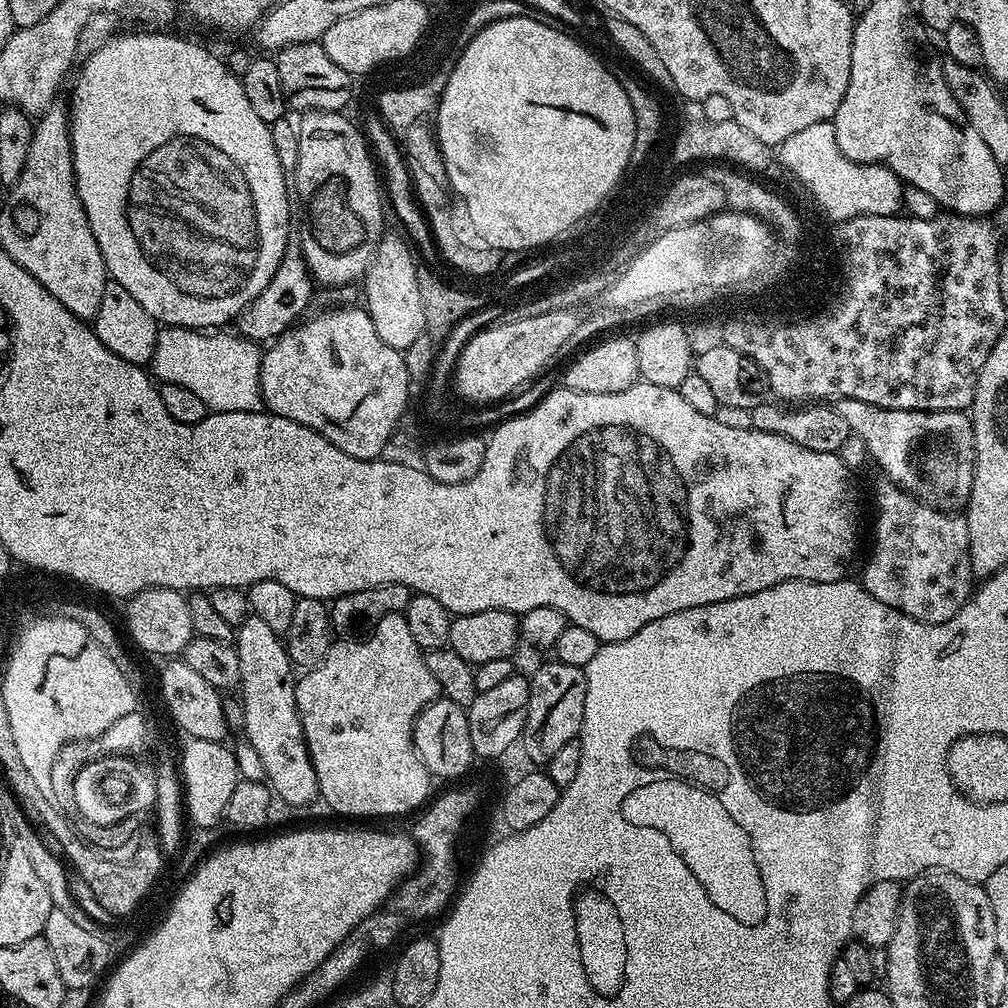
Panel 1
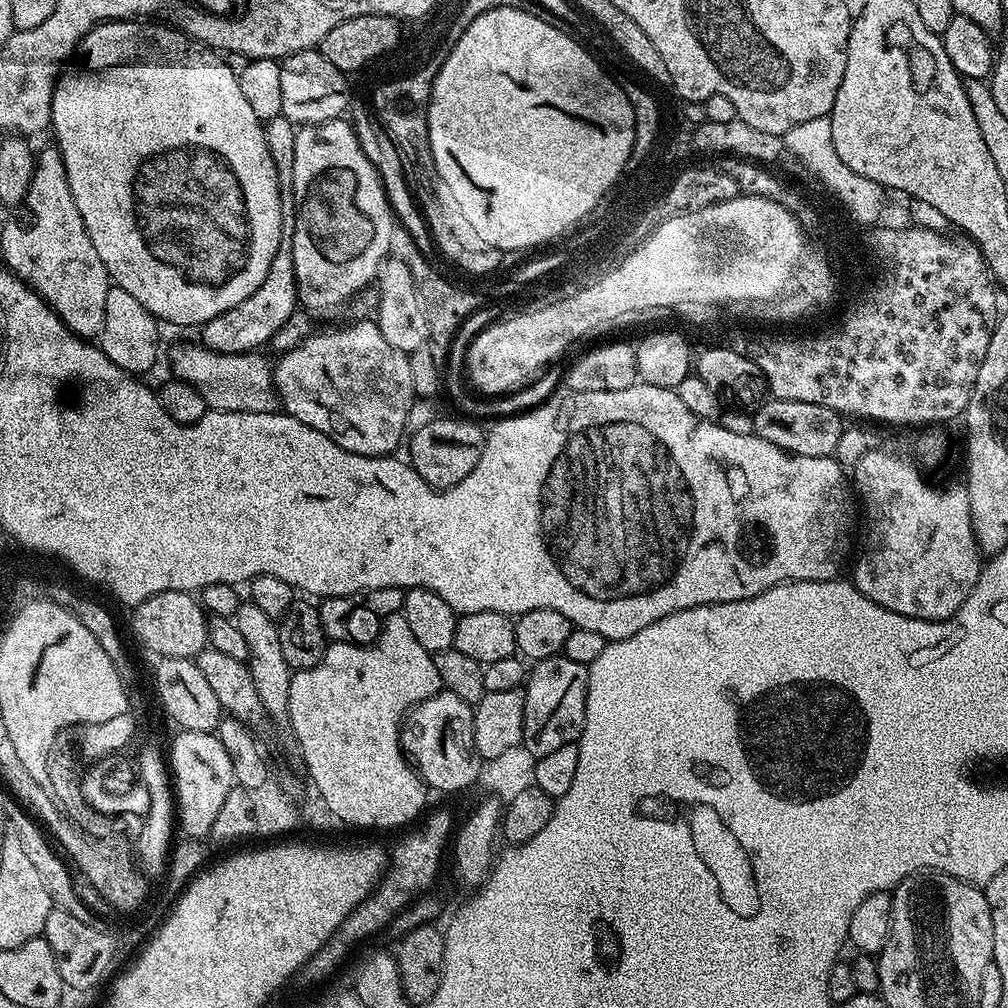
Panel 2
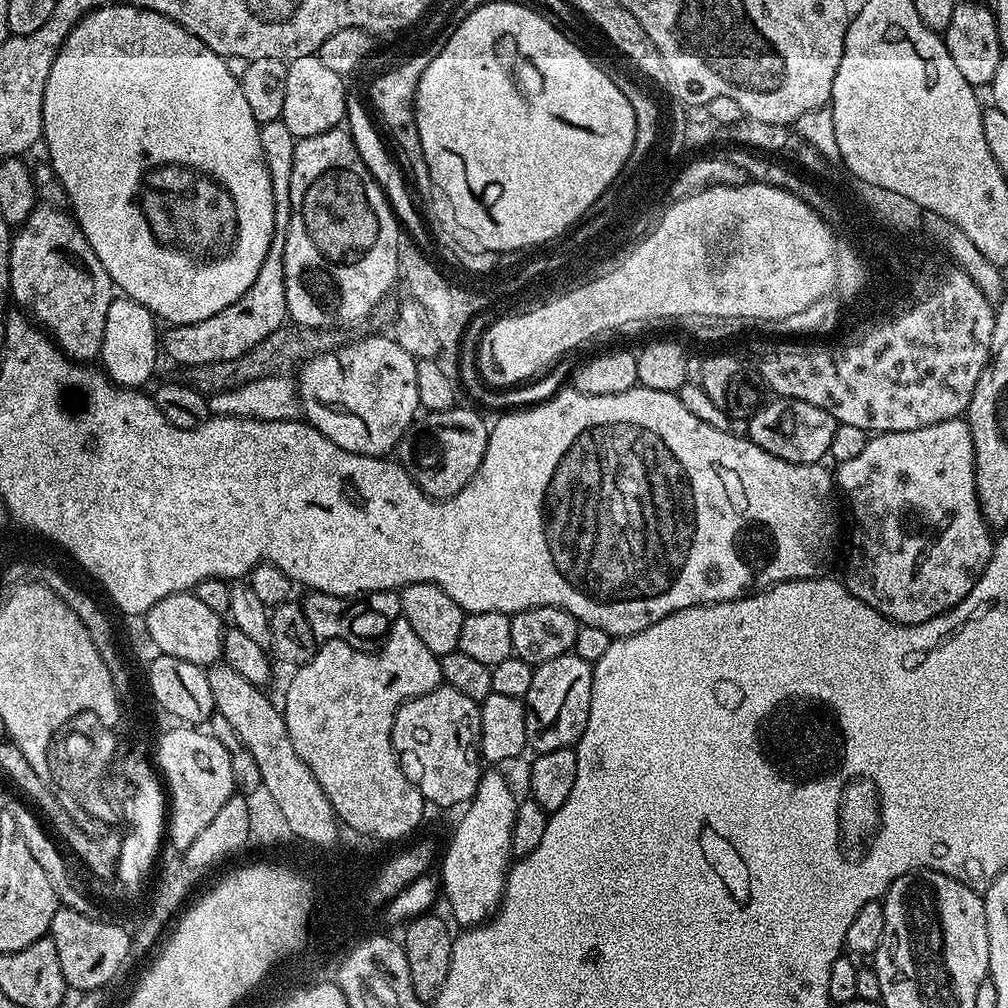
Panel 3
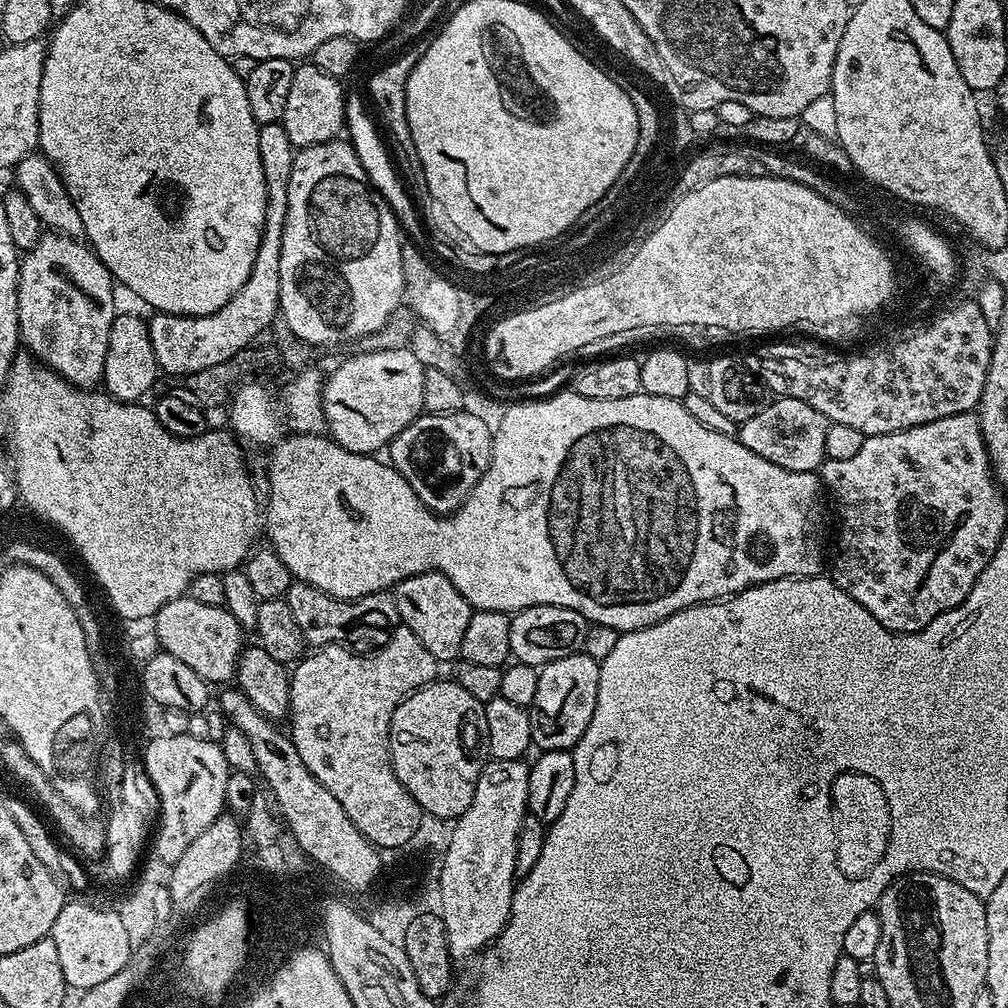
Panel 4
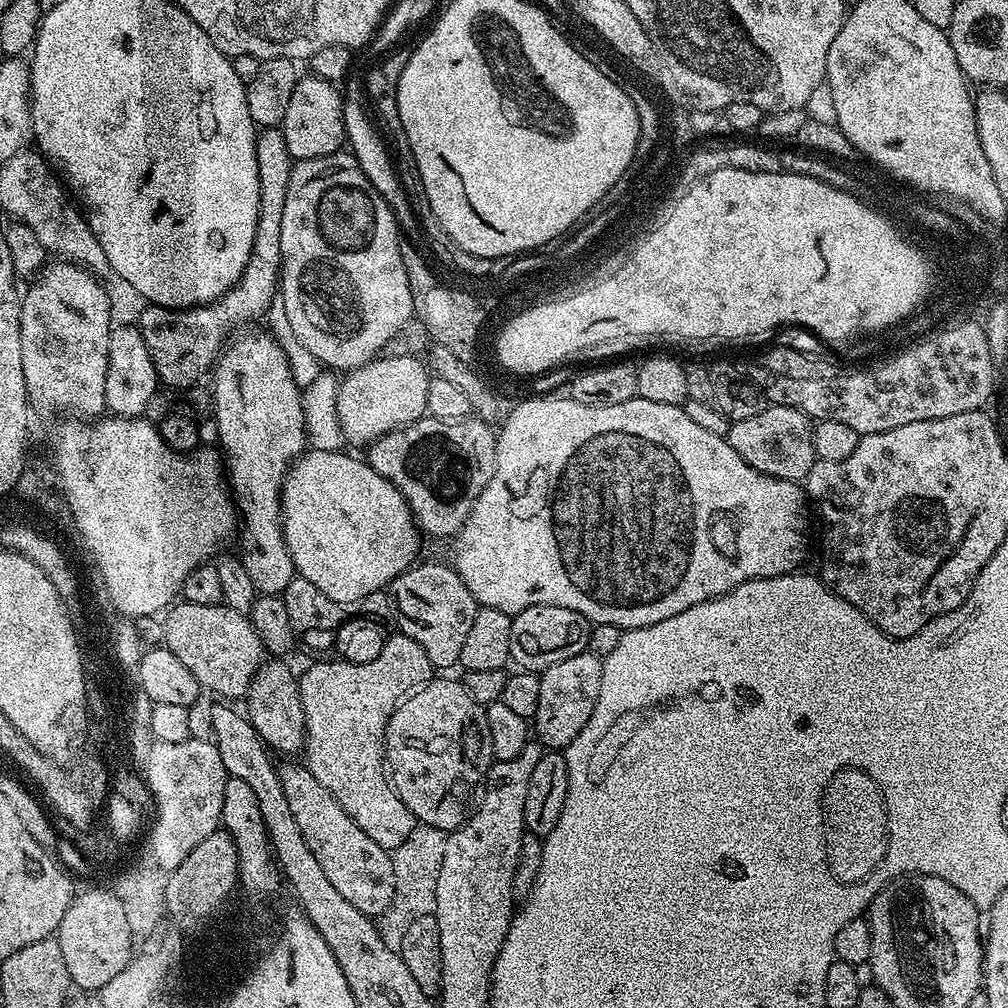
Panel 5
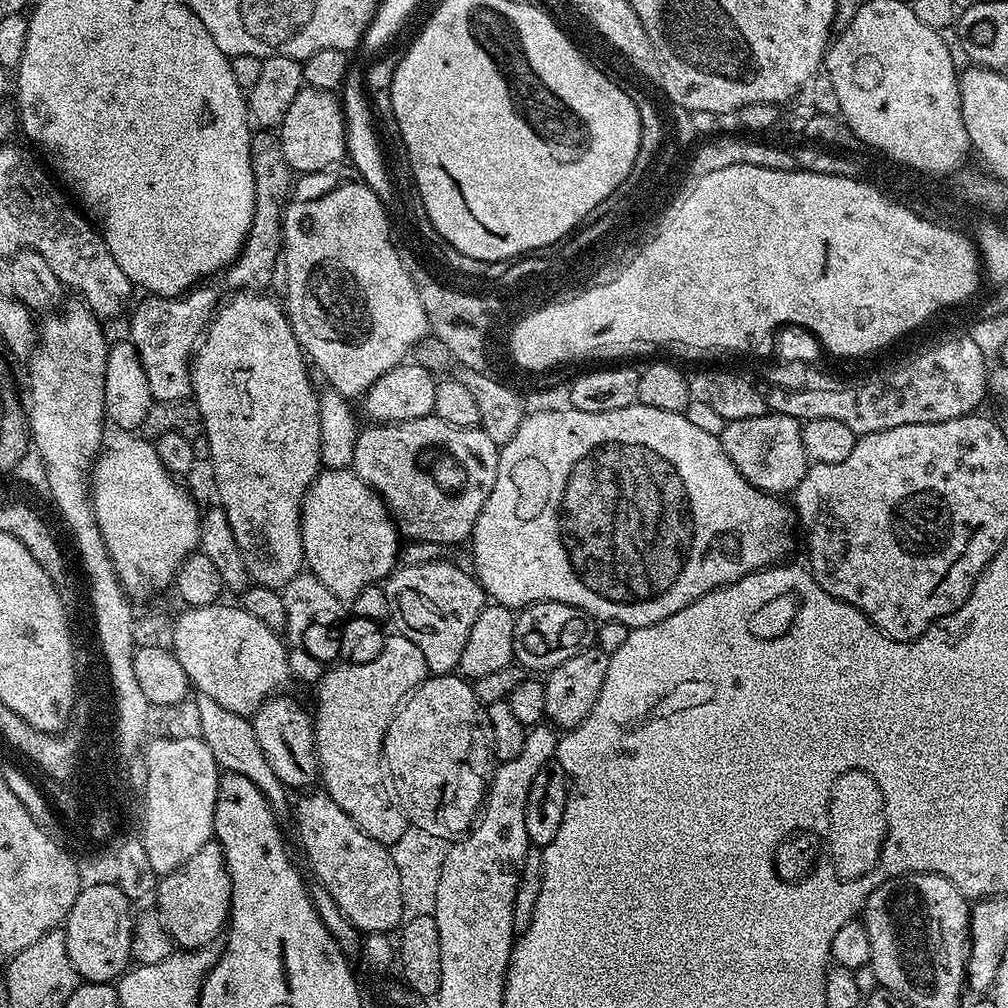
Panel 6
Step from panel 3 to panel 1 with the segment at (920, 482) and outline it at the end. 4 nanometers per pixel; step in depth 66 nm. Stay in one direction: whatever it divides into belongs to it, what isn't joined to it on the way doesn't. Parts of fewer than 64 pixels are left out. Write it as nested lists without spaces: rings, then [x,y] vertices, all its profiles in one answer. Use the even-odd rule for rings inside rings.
[[[881,479],[876,488],[876,537],[872,553],[864,564],[862,583],[878,602],[886,602],[894,610],[927,624],[945,624],[962,610],[974,591],[974,577],[970,566],[970,538],[963,515],[940,512],[924,504],[891,480]]]

